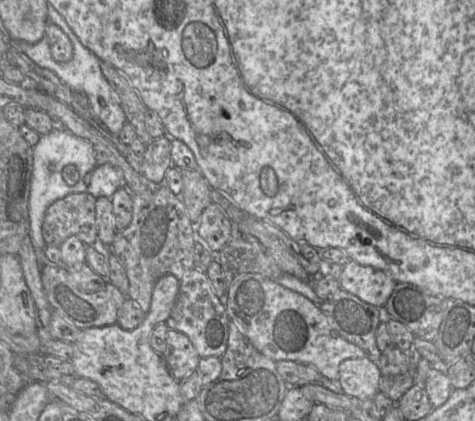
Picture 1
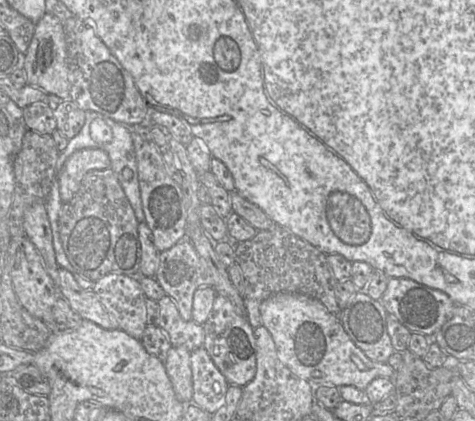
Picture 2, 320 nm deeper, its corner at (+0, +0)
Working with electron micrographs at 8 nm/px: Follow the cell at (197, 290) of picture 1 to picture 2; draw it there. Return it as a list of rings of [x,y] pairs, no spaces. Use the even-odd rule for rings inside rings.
[[[217,294],[212,311],[203,324],[205,333],[203,348],[230,385],[244,387],[256,374],[256,342],[254,328],[246,315],[240,315],[231,301]]]

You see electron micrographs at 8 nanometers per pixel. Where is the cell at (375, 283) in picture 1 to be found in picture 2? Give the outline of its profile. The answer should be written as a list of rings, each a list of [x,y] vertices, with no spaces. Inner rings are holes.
[[[389,278],[381,302],[388,314],[393,315],[411,333],[416,332],[432,338],[447,321],[455,302],[443,291],[428,287],[409,278]]]

